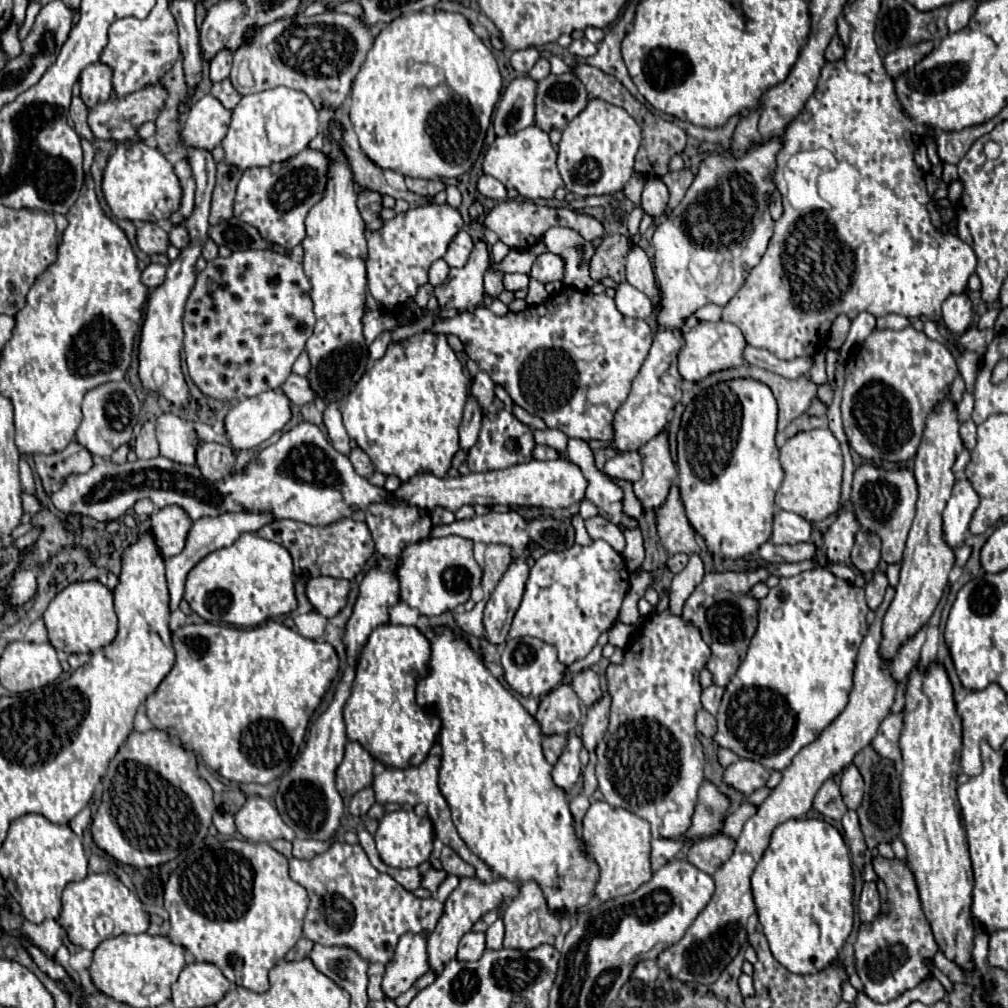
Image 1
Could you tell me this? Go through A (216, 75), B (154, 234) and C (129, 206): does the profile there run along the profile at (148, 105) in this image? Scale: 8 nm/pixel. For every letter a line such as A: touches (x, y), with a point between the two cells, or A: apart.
A: apart
B: apart
C: touches (127, 140)

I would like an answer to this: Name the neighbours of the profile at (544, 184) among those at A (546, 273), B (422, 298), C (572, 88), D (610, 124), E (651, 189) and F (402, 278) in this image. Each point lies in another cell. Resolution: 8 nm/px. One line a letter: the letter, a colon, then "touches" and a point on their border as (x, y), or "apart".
A: apart
B: apart
C: touches (541, 128)
D: touches (558, 169)
E: apart
F: apart

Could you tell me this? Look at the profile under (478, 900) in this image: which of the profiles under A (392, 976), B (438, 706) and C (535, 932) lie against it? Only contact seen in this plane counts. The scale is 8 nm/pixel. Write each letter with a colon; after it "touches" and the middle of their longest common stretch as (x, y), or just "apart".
A: touches (426, 953)
B: touches (508, 880)
C: touches (516, 895)

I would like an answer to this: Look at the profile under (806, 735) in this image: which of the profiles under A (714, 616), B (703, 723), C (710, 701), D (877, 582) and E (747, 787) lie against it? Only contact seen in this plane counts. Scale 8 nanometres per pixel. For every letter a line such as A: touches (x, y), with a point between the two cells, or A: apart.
A: touches (748, 644)
B: touches (716, 725)
C: touches (720, 701)
D: touches (865, 598)
E: touches (757, 761)

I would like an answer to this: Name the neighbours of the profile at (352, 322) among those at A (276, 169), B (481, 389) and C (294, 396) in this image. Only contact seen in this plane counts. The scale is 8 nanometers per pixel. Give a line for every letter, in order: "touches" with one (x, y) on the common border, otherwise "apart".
A: touches (321, 198)
B: apart
C: touches (310, 387)

